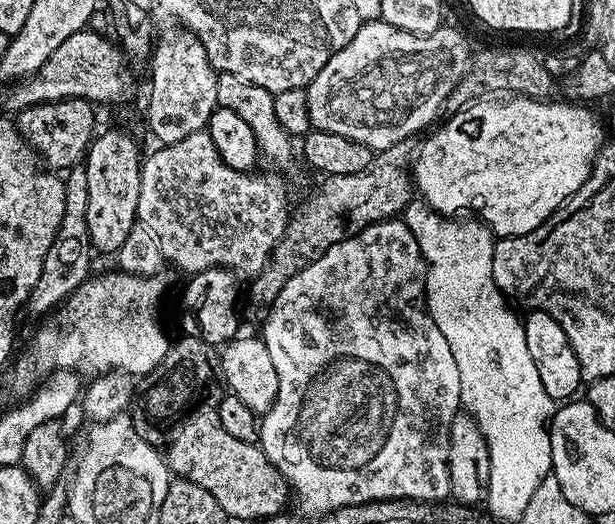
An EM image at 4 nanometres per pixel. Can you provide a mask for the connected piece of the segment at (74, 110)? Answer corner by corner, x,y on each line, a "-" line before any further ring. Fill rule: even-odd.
60,99
54,103
31,105
27,109
16,112
17,130
29,142
29,146
37,150
43,162
50,169
73,169
84,160
89,153
89,144
95,138
93,131
94,104
88,99

